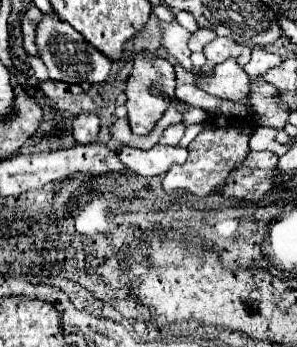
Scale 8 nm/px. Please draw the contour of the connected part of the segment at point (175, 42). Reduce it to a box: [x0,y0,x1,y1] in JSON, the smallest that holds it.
[161,21,193,71]

